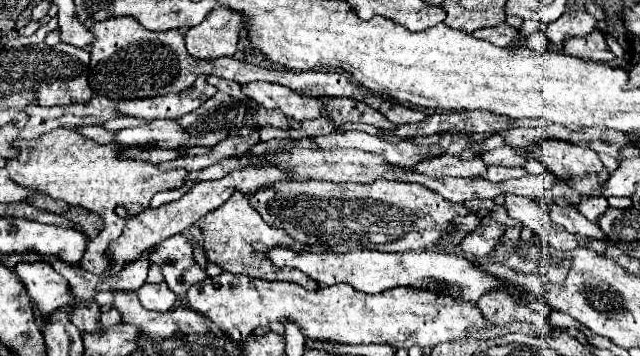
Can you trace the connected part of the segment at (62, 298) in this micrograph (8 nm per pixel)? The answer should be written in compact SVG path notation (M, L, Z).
M46 261L16 265L18 279L26 285L28 295L38 303L42 313L52 313L64 305L74 305L76 297L70 295L68 281L54 271Z

